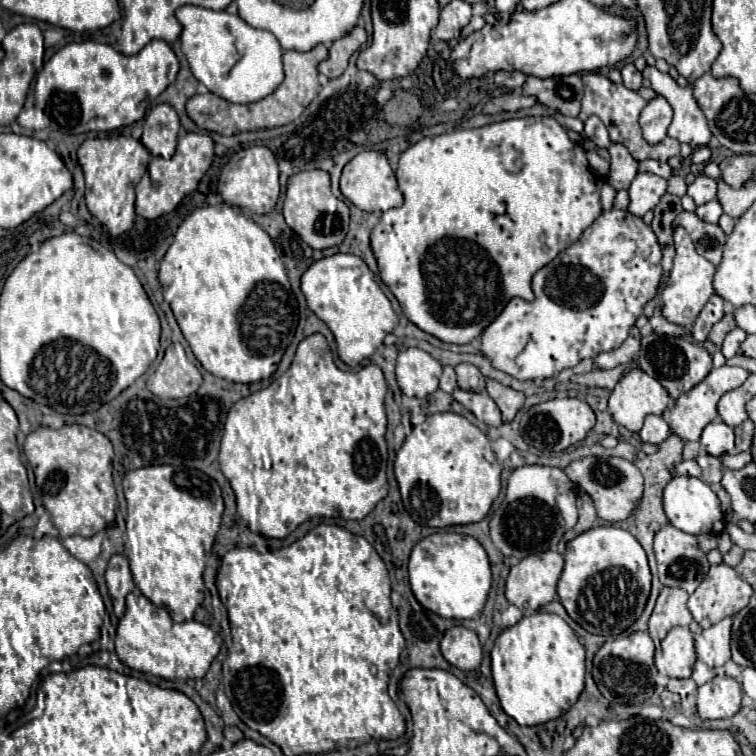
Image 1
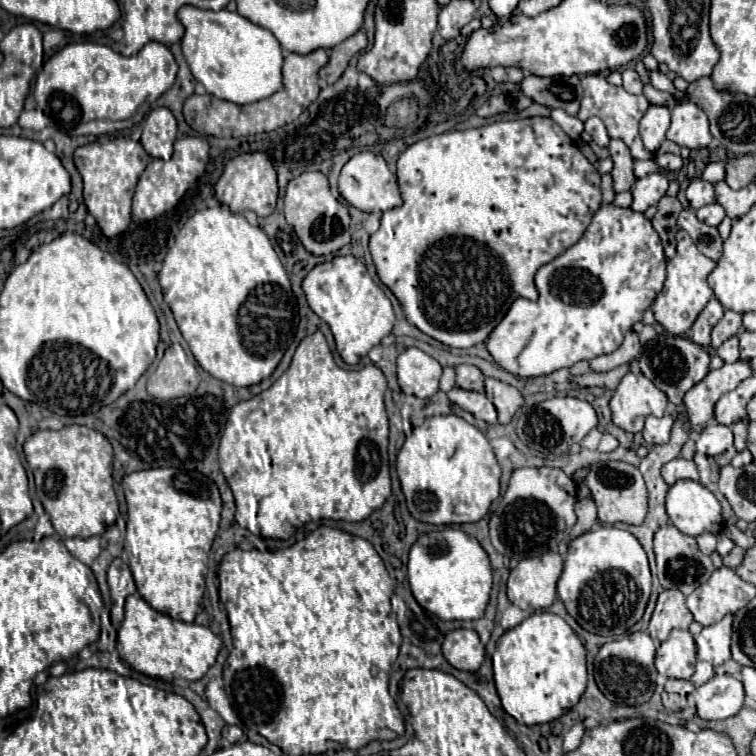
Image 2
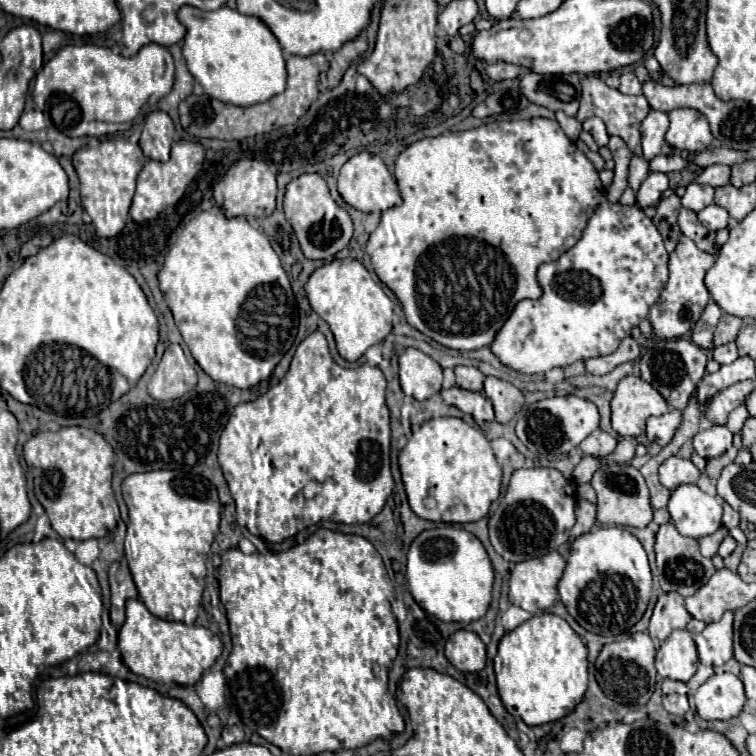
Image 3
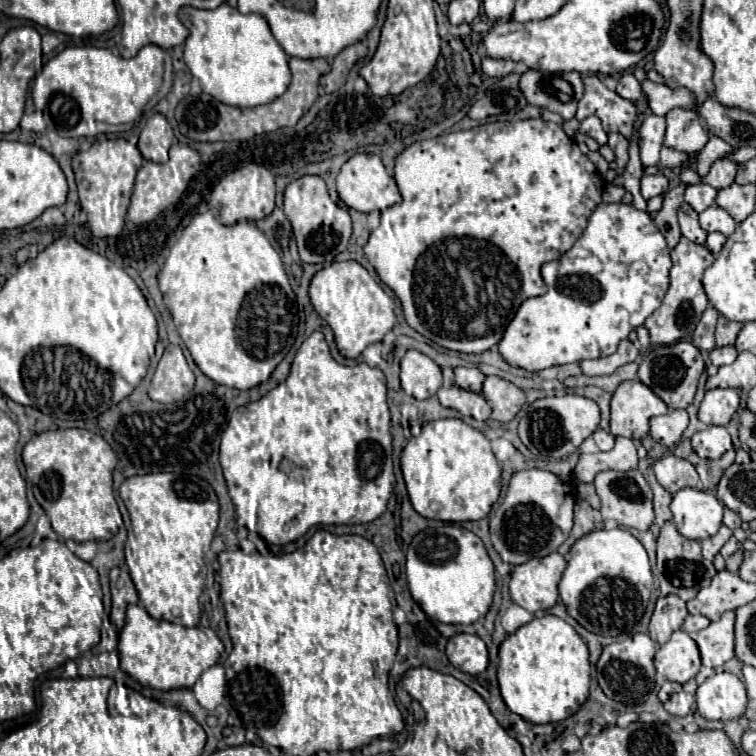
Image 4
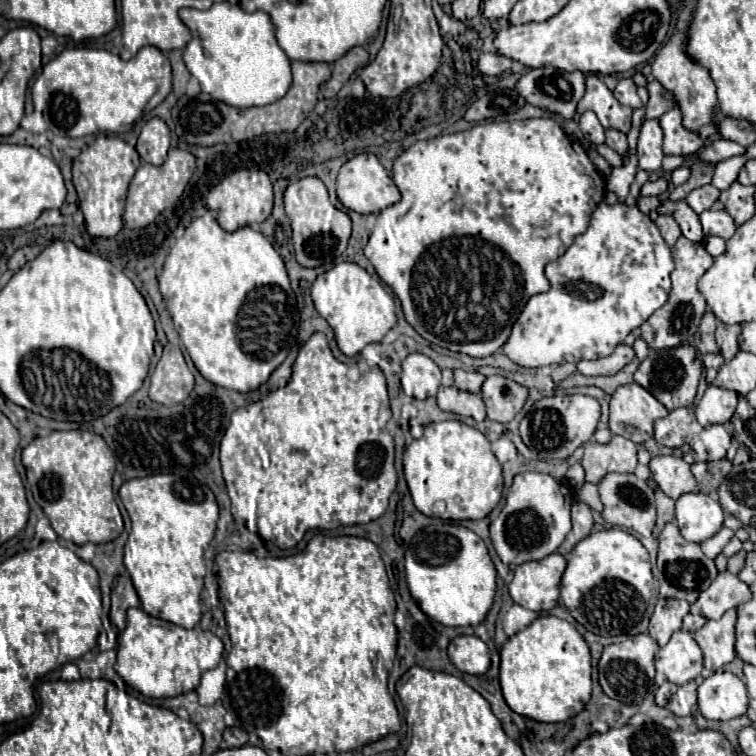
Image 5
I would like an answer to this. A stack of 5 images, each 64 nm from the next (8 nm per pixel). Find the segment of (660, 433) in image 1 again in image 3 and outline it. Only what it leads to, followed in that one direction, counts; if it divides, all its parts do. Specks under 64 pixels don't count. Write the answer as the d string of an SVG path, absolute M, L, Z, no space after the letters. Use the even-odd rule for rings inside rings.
M670 410L670 412L666 412L664 416L658 416L658 418L652 416L646 422L648 440L656 442L660 446L666 446L672 440L676 428L680 426L680 420L682 420L682 412L680 410Z

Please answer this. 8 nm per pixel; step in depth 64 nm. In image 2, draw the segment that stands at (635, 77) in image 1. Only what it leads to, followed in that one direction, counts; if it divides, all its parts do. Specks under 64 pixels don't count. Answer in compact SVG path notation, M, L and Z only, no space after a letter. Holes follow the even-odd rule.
M624 68L622 78L624 78L624 90L628 90L630 94L642 94L642 80L634 68Z

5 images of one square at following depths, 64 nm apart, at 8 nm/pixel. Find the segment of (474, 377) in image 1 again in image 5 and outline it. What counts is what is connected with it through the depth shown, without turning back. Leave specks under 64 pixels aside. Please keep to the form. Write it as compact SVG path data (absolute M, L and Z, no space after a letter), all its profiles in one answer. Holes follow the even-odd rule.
M454 370L454 386L466 392L480 392L484 382L484 376L480 372L468 372L468 370Z

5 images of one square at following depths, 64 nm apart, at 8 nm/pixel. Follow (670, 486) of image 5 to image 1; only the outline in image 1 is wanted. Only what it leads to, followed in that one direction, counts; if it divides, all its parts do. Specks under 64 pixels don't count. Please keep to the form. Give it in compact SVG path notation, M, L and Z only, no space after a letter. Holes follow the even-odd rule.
M682 460L680 464L674 466L674 476L676 474L686 474L686 476L696 476L698 478L702 474L702 470L700 470L696 460Z

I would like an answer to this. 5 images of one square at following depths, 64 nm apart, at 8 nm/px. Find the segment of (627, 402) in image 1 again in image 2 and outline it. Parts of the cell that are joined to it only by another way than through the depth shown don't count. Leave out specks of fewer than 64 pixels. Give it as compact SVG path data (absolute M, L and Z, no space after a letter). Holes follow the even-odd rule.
M628 372L610 400L612 422L626 432L642 432L646 416L664 416L668 406L666 394L642 374Z

